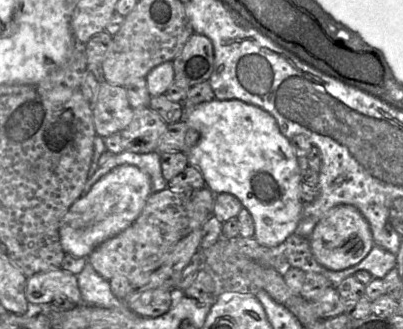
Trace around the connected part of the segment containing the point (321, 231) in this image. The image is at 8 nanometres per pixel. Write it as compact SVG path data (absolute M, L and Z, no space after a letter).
M340 205L331 209L315 226L309 242L315 260L331 271L341 271L357 265L375 245L368 222L351 205Z

